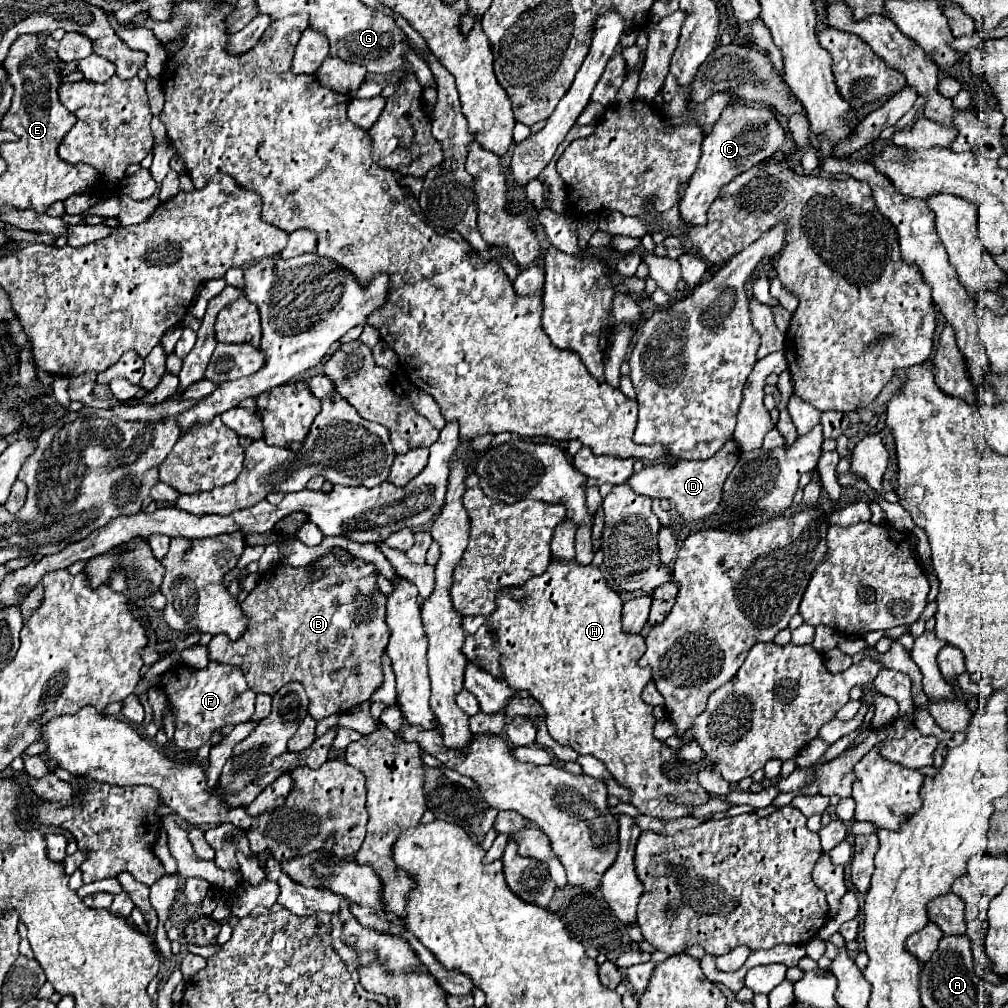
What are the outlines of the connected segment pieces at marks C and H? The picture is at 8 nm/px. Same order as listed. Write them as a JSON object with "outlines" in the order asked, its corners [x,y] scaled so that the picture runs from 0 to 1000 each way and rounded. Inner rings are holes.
{"outlines":[[[[733,99],[723,103],[717,109],[713,121],[697,137],[691,169],[686,175],[680,194],[674,202],[676,216],[686,222],[699,222],[701,208],[703,208],[705,200],[713,194],[713,187],[717,183],[725,181],[731,173],[743,169],[745,165],[753,163],[755,159],[763,157],[765,153],[769,153],[779,141],[781,141],[779,129],[773,125],[773,121],[765,109],[749,107],[749,105],[737,103]]],[[[547,556],[541,569],[523,575],[519,581],[499,583],[491,591],[491,605],[483,611],[479,623],[463,631],[459,647],[465,655],[475,655],[483,663],[487,655],[495,657],[499,675],[509,685],[525,685],[543,708],[543,722],[551,736],[566,740],[574,748],[594,752],[606,770],[628,786],[626,798],[642,810],[656,813],[676,812],[689,798],[699,798],[699,786],[691,774],[691,760],[672,758],[670,746],[660,736],[648,732],[648,700],[636,694],[638,681],[646,675],[646,663],[636,663],[632,655],[640,647],[640,633],[616,623],[616,591],[604,583],[596,563],[574,560],[572,556]]]]}

